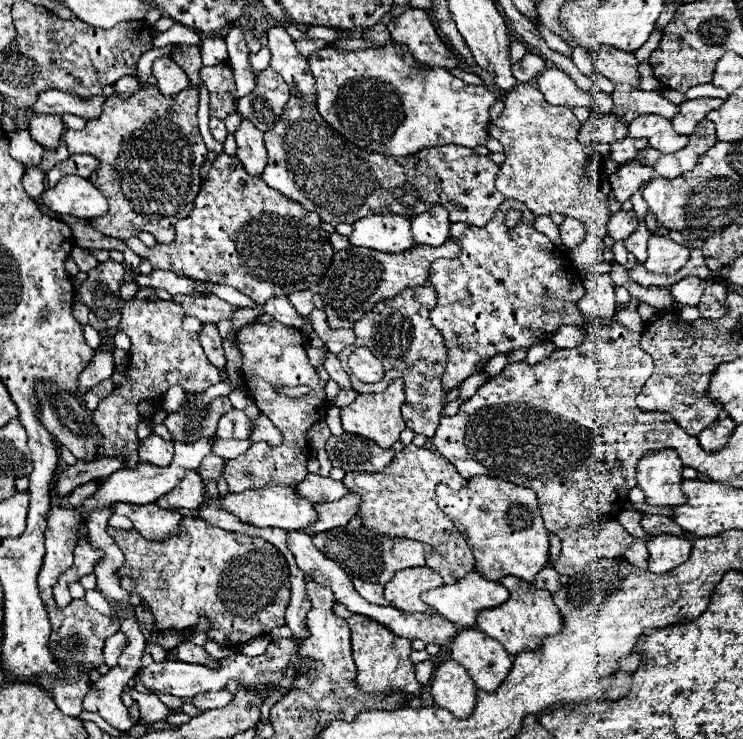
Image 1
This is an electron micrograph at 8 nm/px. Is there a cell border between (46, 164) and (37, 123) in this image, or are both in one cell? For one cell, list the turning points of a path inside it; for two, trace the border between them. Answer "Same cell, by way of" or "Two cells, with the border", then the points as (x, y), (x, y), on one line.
Two cells, with the border (44, 150), (58, 152), (59, 144), (62, 139)

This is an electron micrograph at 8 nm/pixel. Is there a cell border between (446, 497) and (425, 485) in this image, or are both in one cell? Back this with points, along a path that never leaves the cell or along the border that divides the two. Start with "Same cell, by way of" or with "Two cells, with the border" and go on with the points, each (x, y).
Two cells, with the border (466, 479), (466, 484), (461, 489), (451, 488), (443, 483), (436, 487), (438, 507), (462, 534)

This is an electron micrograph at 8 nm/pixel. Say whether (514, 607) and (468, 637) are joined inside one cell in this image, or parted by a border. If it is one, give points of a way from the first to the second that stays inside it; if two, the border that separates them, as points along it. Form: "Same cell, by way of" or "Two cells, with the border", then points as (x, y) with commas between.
Two cells, with the border (476, 627), (487, 636), (497, 640), (514, 657)

